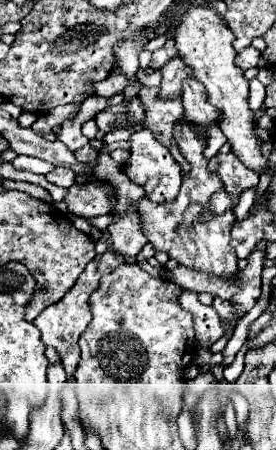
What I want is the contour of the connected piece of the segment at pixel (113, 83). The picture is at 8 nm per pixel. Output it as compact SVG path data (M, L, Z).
M110 74L104 82L98 82L98 86L94 88L94 94L100 94L100 96L110 98L110 96L122 92L126 86L128 86L126 78L122 78L120 74Z

